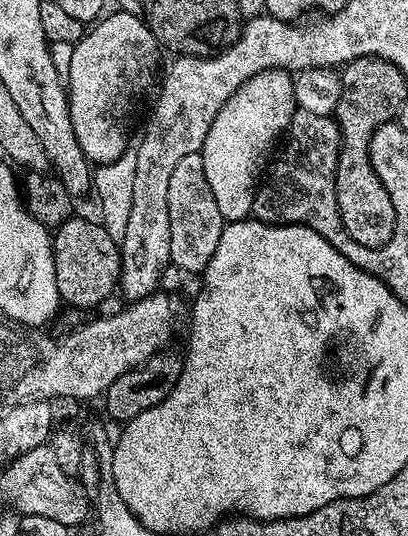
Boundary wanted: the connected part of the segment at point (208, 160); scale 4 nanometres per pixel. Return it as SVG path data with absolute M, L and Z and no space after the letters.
M266 69L244 81L217 111L201 152L205 179L209 179L209 191L217 199L224 222L251 217L255 191L268 164L267 152L278 137L280 140L286 134L296 108L292 74L282 69Z

